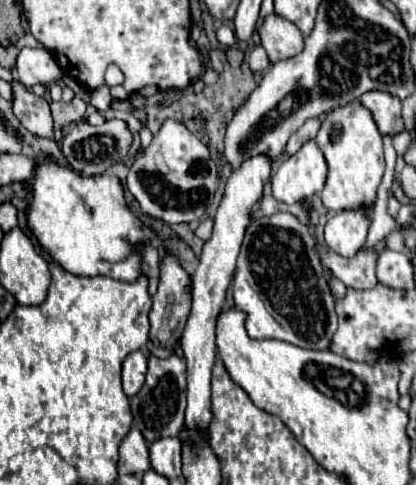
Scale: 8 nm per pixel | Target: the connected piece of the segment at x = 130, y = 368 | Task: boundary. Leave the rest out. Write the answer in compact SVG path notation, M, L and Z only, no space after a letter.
M134 351L130 353L124 363L122 363L122 385L124 385L124 393L128 397L134 397L146 377L148 371L148 363L146 363L146 355L142 351Z

